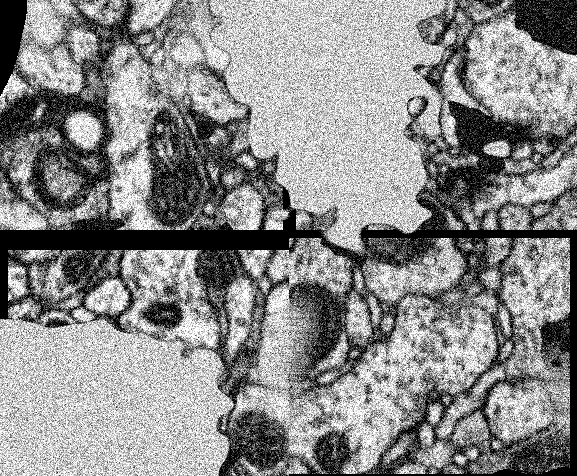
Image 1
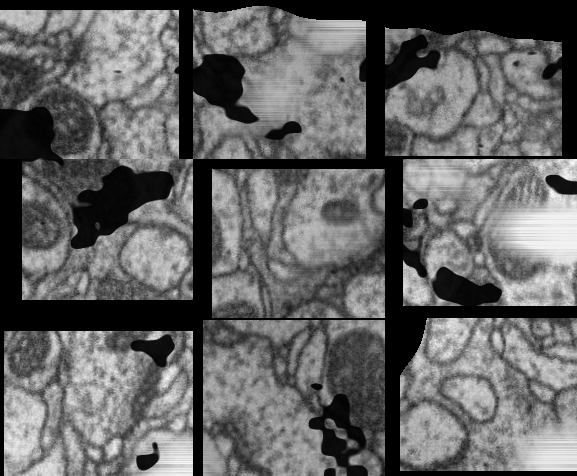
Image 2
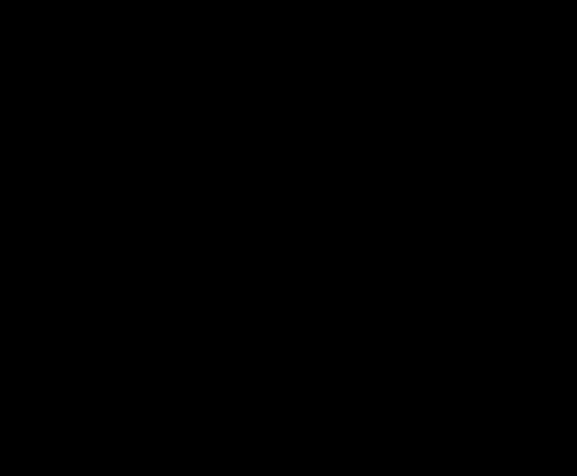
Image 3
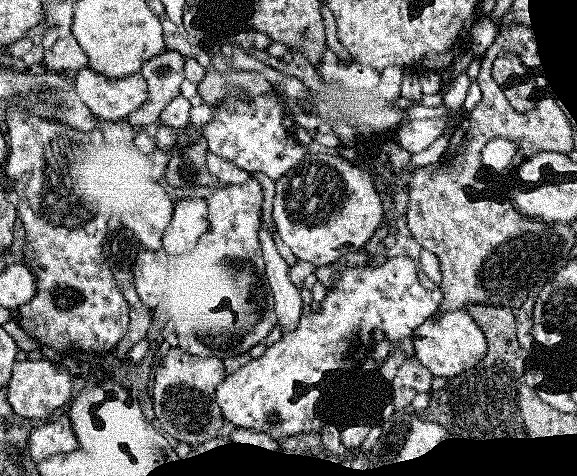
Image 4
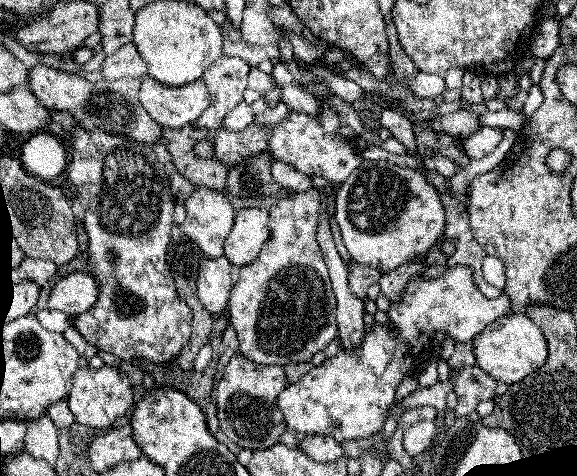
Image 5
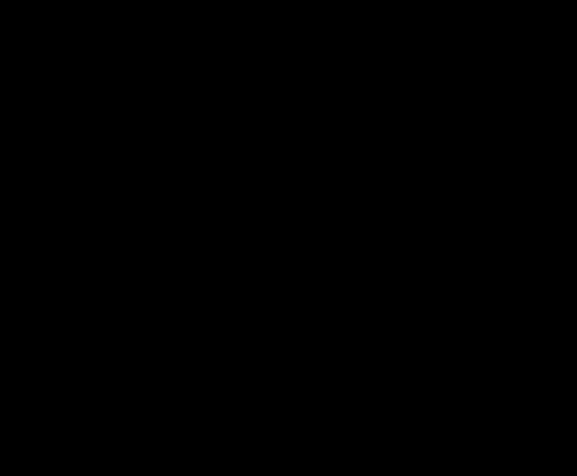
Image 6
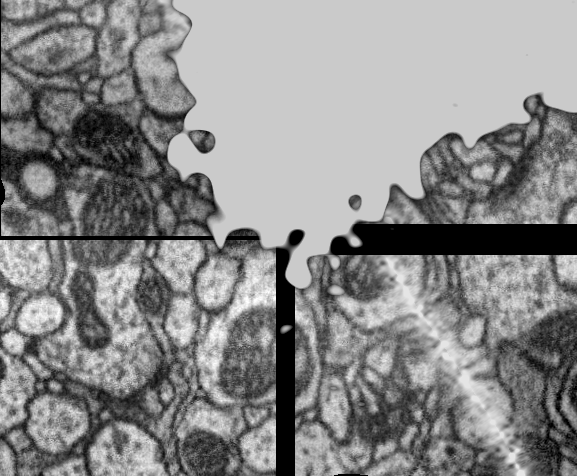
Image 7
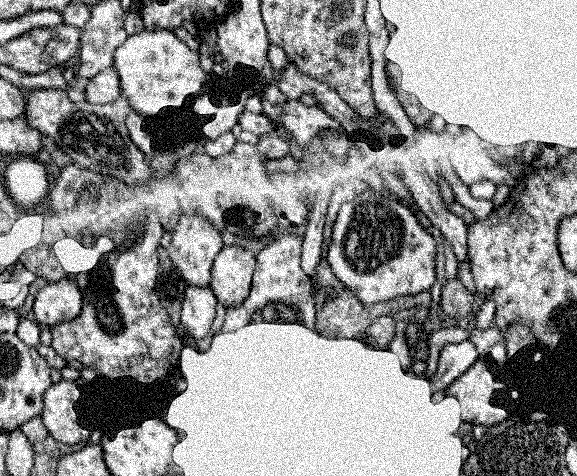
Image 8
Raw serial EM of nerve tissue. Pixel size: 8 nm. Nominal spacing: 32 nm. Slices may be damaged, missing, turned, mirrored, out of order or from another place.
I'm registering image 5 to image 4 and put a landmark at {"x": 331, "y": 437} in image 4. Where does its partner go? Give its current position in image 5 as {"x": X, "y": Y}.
{"x": 395, "y": 443}

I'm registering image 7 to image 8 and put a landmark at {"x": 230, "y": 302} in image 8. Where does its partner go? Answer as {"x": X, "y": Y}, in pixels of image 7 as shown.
{"x": 213, "y": 313}

